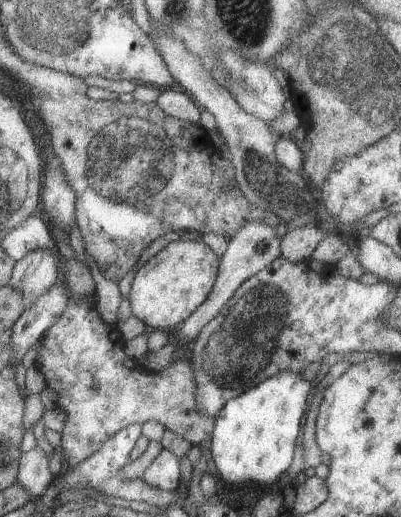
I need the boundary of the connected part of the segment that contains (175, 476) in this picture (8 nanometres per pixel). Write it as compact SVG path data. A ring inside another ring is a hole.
M162 448L154 461L145 469L141 480L150 487L162 491L176 490L180 482L179 458L172 451Z

